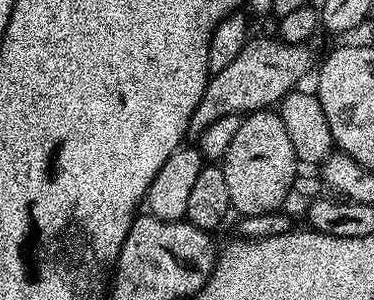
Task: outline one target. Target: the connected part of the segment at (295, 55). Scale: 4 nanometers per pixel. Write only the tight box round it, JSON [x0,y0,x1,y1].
[189,35,315,134]

